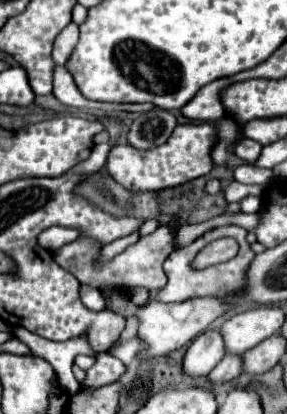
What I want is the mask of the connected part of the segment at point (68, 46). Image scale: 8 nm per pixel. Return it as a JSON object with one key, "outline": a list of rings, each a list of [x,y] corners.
{"outline":[[[67,25],[53,43],[52,58],[57,65],[64,65],[79,39],[77,25]]]}

